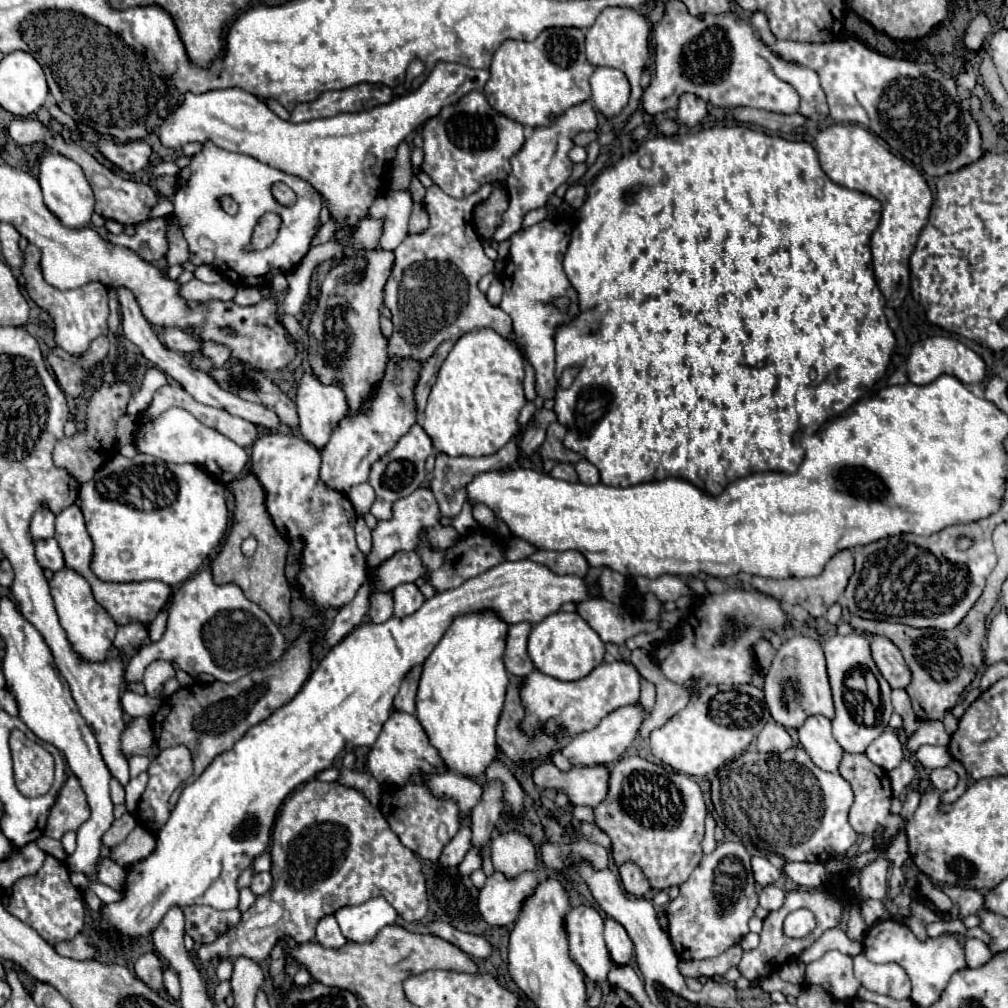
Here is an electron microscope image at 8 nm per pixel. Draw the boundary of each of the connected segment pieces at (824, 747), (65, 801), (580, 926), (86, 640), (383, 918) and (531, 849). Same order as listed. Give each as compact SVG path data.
M822 715L808 717L806 723L798 729L798 739L812 761L828 773L838 773L838 765L842 761L842 747L834 741L832 723Z
M70 775L60 789L54 807L50 809L44 835L52 839L62 839L66 831L76 831L90 817L86 795L80 787L78 777Z
M586 905L570 909L566 917L566 933L570 943L570 957L580 965L584 975L594 983L606 981L606 975L614 967L614 963L610 961L610 953L604 943L604 919L600 917L600 913L594 907L586 907Z
M66 567L58 573L54 573L54 577L50 581L50 591L52 591L54 603L56 603L60 625L66 629L68 641L72 643L74 653L86 663L106 661L106 653L112 647L112 641L114 641L118 627L108 617L108 613L94 601L90 583L84 577L80 577L78 573L74 573L72 569Z
M374 897L362 905L342 907L334 913L334 917L346 939L354 943L366 943L374 941L380 929L392 925L398 913L384 897Z
M508 831L494 837L490 851L494 869L506 873L506 877L516 877L518 873L532 871L538 865L534 843L520 831Z

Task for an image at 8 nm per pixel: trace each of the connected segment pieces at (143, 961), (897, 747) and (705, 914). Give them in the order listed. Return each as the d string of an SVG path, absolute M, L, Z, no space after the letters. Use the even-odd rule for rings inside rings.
M154 951L150 953L144 953L136 965L134 965L134 971L138 975L138 979L142 983L146 983L152 991L156 993L166 993L164 989L164 983L162 983L162 963L158 959L158 955Z
M884 731L880 737L876 737L868 749L866 749L866 757L876 763L878 767L882 767L886 773L890 773L892 769L896 769L900 765L900 761L904 759L904 751L902 751L902 743L898 739L898 735L894 731Z
M718 843L718 847L704 855L694 873L686 883L680 885L680 895L668 903L666 917L668 917L668 935L674 945L674 951L680 959L710 959L726 949L740 943L740 939L748 933L748 919L754 915L758 907L758 893L754 889L754 875L750 871L750 855L742 843Z

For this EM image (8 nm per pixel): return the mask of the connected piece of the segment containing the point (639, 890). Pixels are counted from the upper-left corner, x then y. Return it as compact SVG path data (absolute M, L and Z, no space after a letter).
M626 863L626 865L620 867L620 881L622 881L624 891L634 895L634 897L644 897L650 891L650 885L648 885L646 877L632 863Z

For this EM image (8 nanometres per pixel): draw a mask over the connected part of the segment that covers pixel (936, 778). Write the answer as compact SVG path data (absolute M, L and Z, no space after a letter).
M942 767L942 769L934 769L930 773L930 781L938 791L948 791L948 789L956 787L958 775L950 767Z

